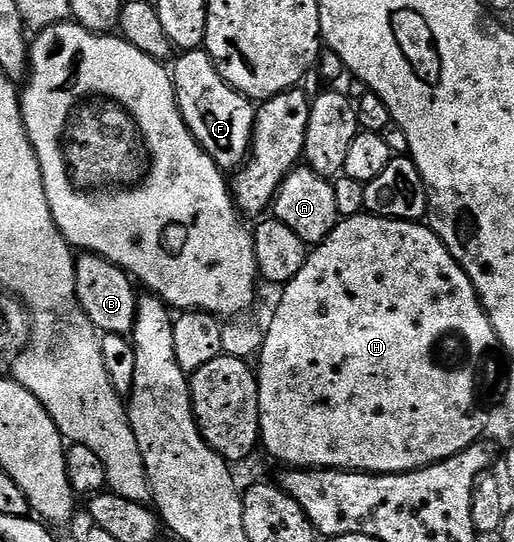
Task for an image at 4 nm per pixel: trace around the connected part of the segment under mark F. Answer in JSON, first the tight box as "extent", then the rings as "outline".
{"extent":[170,49,256,173],"outline":[[[203,49],[185,51],[179,57],[180,60],[177,58],[171,64],[170,74],[176,90],[178,109],[190,133],[221,171],[225,173],[239,171],[248,158],[248,152],[252,150],[252,130],[256,120],[253,100],[234,90],[221,77],[207,51]]]}

